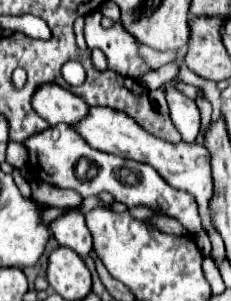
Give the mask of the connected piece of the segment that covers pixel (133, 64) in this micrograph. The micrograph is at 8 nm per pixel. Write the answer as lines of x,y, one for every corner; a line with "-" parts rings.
116,22
110,30
86,30
86,44
90,50
102,50
106,54
108,68
120,76
138,78
142,72
150,72
138,56
138,42
128,32
124,32
120,22

